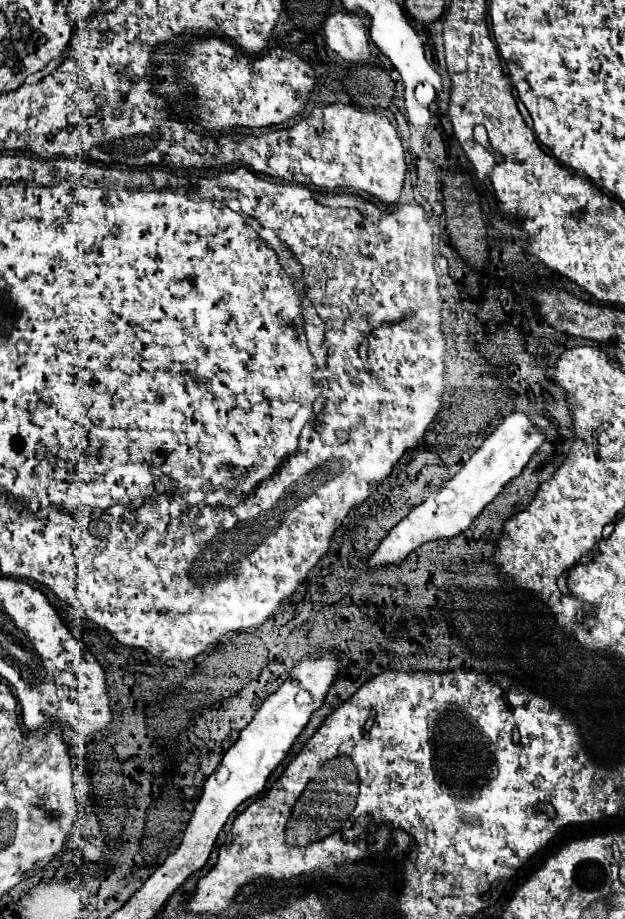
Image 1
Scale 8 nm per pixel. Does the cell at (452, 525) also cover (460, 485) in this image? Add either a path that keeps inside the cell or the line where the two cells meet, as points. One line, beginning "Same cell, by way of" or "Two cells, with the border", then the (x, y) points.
Same cell, by way of (459, 505)

